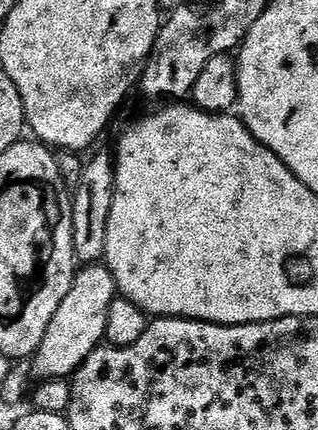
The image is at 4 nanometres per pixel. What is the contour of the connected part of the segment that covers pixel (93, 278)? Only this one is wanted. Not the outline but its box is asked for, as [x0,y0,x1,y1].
[32,264,118,379]

